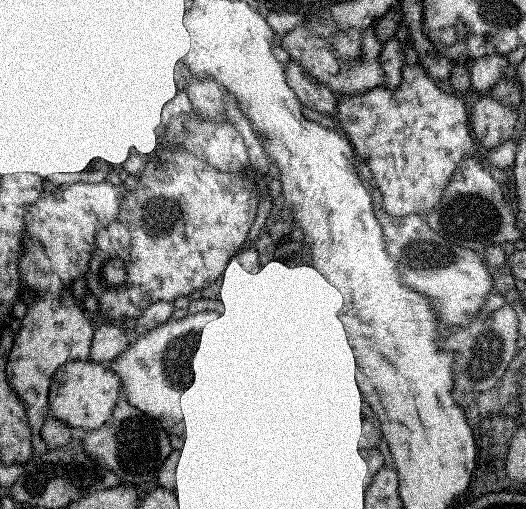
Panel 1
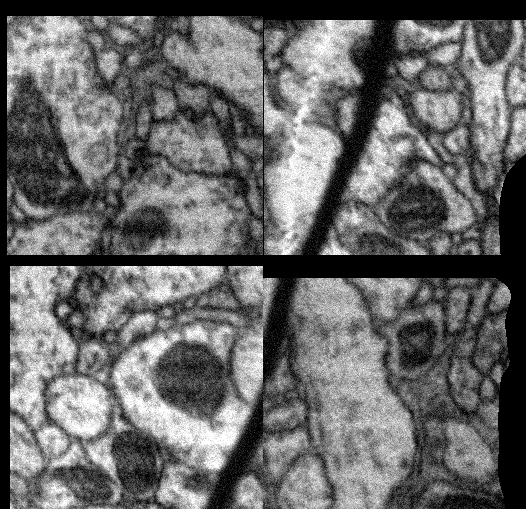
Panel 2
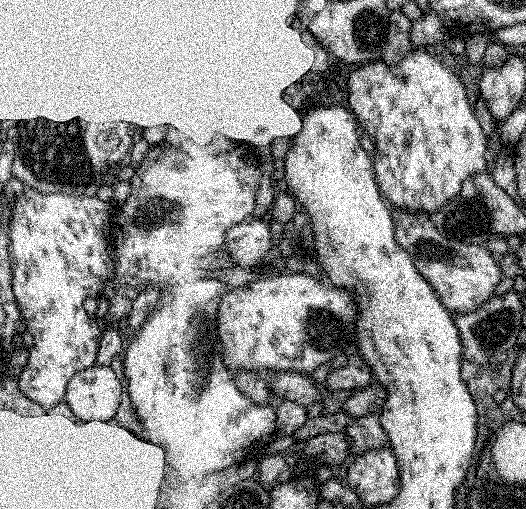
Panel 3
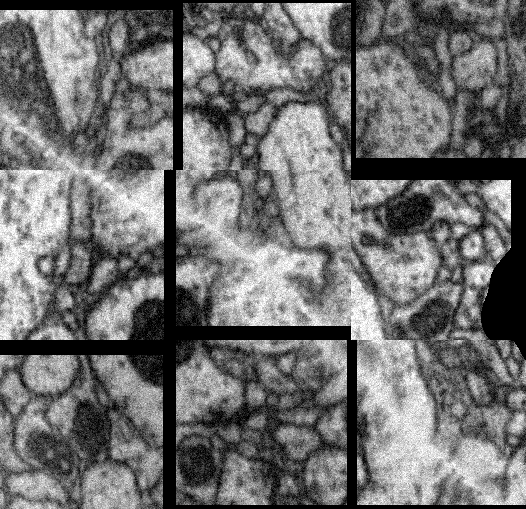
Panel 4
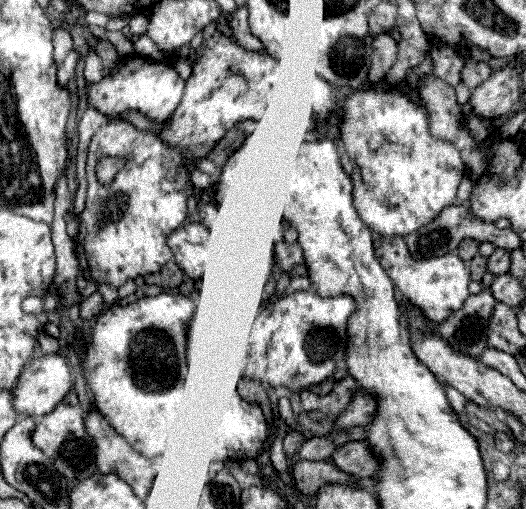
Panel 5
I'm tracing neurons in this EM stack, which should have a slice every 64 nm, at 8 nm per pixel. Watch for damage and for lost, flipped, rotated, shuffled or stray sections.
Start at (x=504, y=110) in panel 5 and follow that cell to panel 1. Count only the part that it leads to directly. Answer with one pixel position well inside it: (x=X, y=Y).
(x=493, y=124)

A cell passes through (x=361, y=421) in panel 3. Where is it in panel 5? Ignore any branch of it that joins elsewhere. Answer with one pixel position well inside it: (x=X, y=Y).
(x=355, y=459)

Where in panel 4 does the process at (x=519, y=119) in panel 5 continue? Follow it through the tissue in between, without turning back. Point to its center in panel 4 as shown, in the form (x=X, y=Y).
(x=488, y=98)

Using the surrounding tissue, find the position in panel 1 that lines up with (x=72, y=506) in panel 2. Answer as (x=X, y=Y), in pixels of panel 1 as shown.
(x=68, y=497)

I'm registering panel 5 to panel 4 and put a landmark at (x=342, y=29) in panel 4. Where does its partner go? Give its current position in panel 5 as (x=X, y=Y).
(x=339, y=56)

